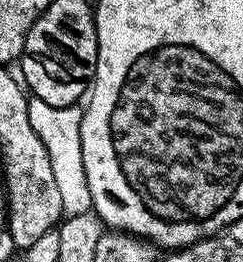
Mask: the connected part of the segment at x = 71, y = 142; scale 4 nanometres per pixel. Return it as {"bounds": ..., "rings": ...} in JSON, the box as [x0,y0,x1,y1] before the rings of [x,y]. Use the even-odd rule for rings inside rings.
{"bounds":[27,97,91,217],"rings":[[[29,97],[27,115],[31,115],[31,127],[35,127],[35,135],[43,139],[43,147],[47,147],[47,155],[51,159],[51,171],[55,171],[55,184],[59,186],[59,199],[63,199],[63,214],[74,217],[90,212],[91,191],[87,187],[87,175],[83,171],[83,151],[81,150],[81,114],[80,104],[67,107],[51,107],[51,103],[43,103],[43,99]]]}

